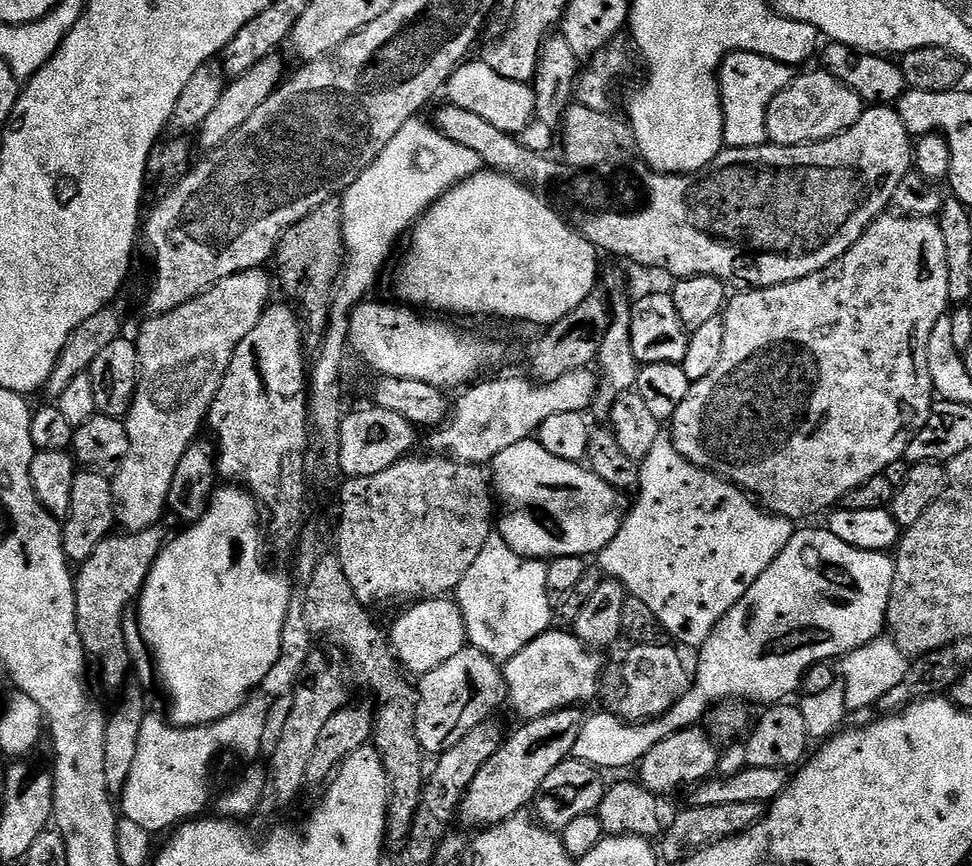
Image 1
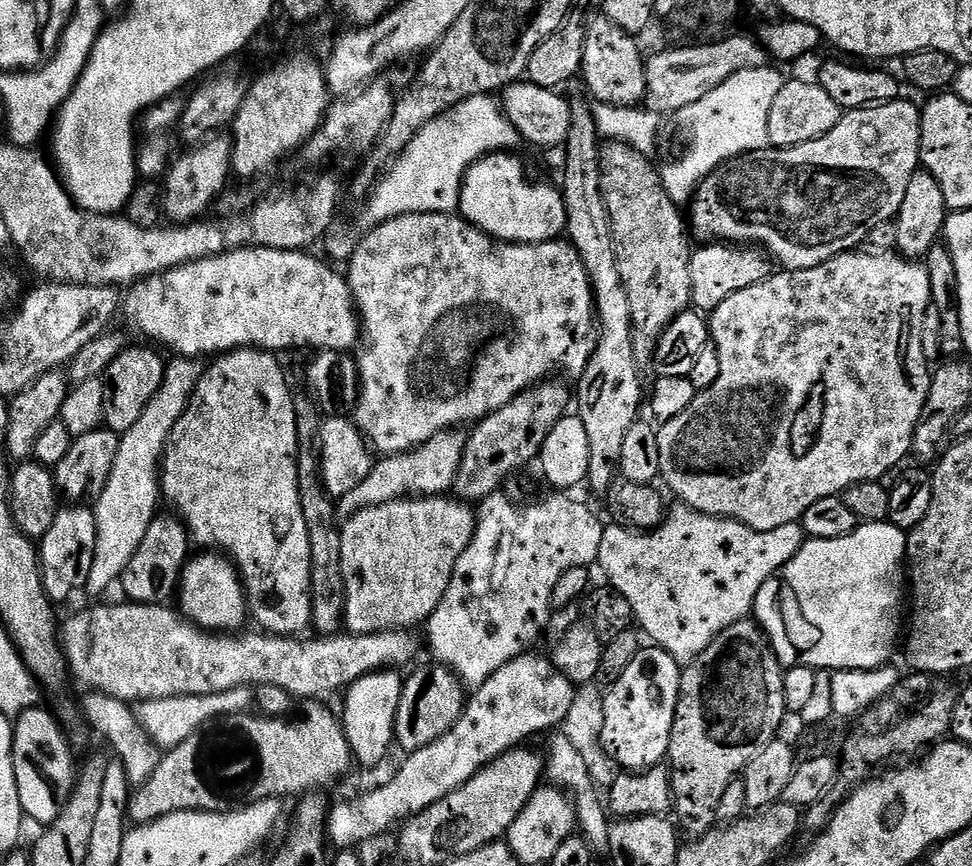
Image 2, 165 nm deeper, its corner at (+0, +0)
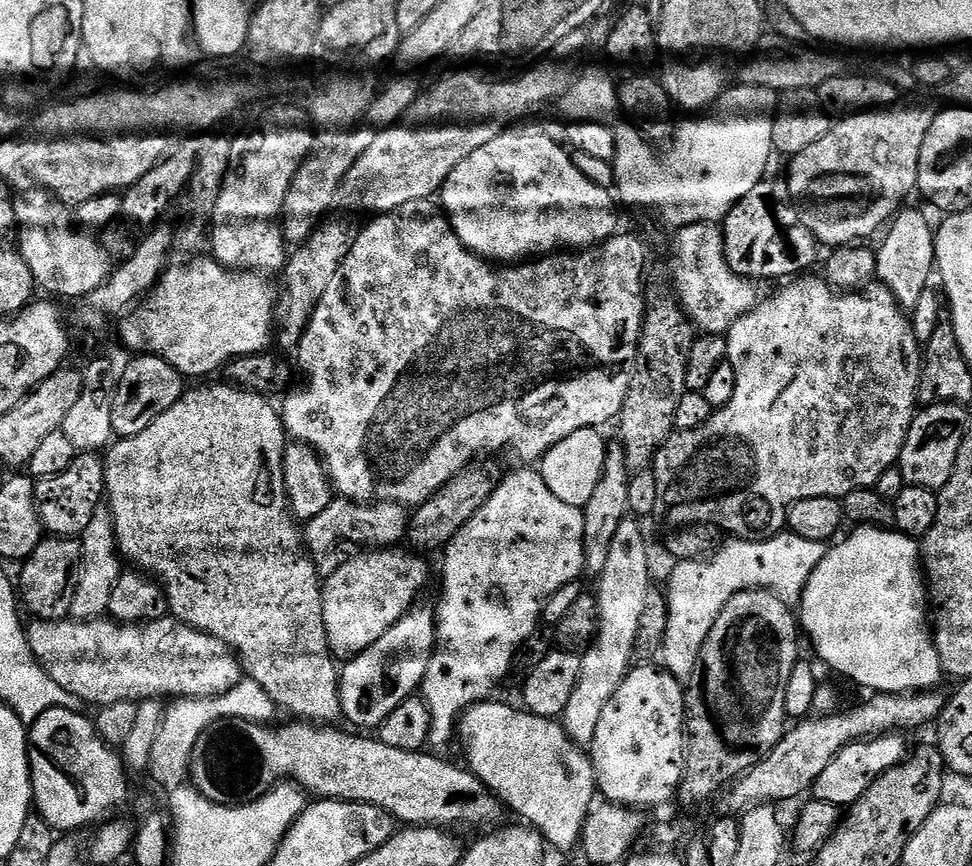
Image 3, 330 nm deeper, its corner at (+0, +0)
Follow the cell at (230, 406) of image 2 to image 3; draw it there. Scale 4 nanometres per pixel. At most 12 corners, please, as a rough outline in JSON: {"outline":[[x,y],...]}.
{"outline":[[267,395],[103,457],[116,547],[289,717],[341,719]]}

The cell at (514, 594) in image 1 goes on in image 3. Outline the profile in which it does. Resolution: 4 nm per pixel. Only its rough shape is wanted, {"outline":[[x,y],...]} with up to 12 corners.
{"outline":[[507,473],[442,552],[427,747],[585,571],[583,511]]}

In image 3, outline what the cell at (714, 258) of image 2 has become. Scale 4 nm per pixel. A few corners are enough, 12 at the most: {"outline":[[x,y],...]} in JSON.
{"outline":[[746,194],[722,221],[724,258],[751,282],[799,277],[811,234],[787,240],[768,200]]}

